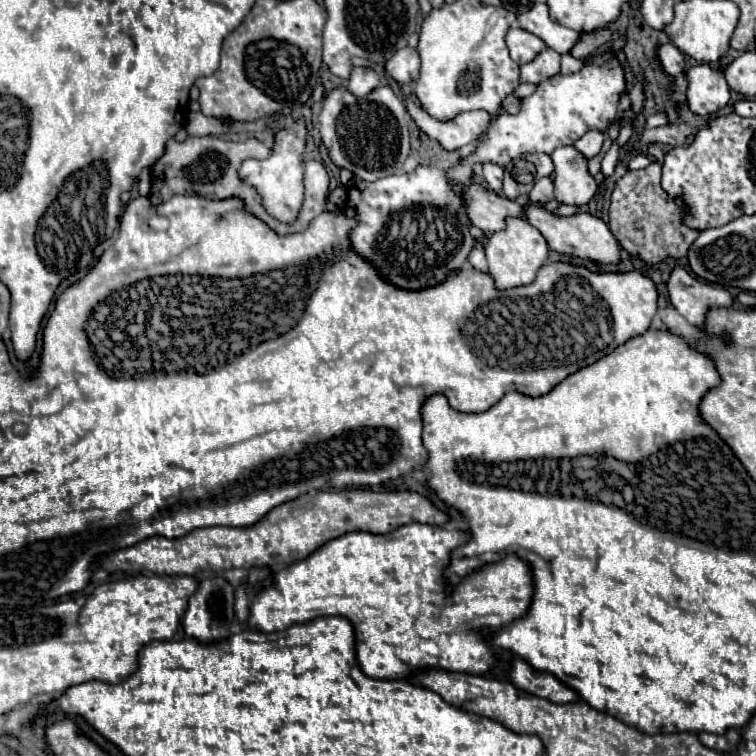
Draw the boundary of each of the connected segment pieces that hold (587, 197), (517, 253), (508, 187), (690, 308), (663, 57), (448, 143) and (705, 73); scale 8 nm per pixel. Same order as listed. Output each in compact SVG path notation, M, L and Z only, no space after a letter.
M556 148L554 162L554 198L558 204L584 206L592 200L598 186L588 174L588 160L576 148Z
M508 218L506 228L500 232L494 232L486 240L484 250L486 250L486 258L488 258L488 266L490 266L490 276L494 278L498 290L532 284L538 268L542 268L548 262L548 252L550 252L544 236L532 224L528 224L520 218Z
M508 166L506 172L504 172L504 194L506 194L506 198L516 200L516 198L522 198L522 196L528 194L528 192L530 192L530 184L518 184L518 182L512 178L510 166Z
M680 266L674 268L668 280L670 304L696 328L704 328L710 308L732 308L734 298L728 290L690 276Z
M664 44L658 50L660 62L670 76L680 76L684 72L684 56L674 44Z
M406 102L406 112L414 118L418 128L442 144L446 150L460 150L466 144L476 142L482 132L488 128L492 116L484 110L466 112L456 116L456 120L450 120L448 124L440 124L438 120L432 120L420 106Z
M698 64L688 68L688 108L694 114L708 116L718 112L730 102L730 88L720 70L714 70L708 64Z

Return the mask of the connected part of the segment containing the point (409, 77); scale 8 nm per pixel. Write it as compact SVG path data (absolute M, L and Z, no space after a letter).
M410 46L396 52L396 56L392 56L392 60L388 60L386 64L386 74L400 84L414 82L418 78L418 72L420 72L420 56L418 50Z

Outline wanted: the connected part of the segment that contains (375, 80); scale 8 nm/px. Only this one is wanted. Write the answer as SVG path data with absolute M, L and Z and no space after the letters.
M354 68L352 76L348 80L348 90L356 98L362 98L362 96L370 94L378 86L380 86L380 78L372 68Z

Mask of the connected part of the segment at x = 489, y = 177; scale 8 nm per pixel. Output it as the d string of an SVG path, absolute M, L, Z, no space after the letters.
M484 164L482 170L484 170L484 178L488 182L488 188L492 192L500 194L502 192L502 168L496 164Z

